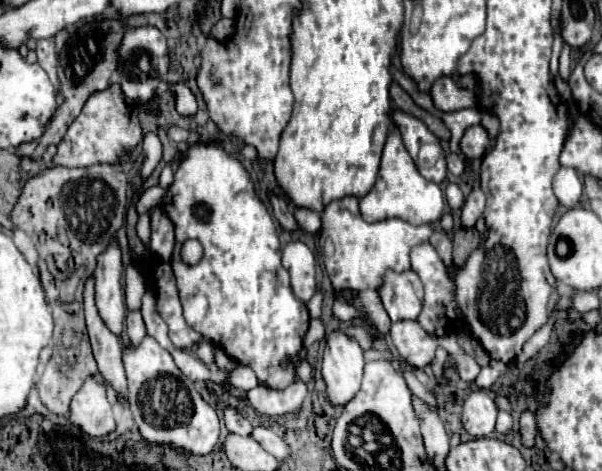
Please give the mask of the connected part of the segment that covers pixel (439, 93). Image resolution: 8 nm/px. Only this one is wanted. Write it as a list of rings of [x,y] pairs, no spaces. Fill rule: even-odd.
[[[439,77],[431,87],[431,99],[443,113],[457,111],[463,107],[475,107],[475,93],[459,89],[451,77]]]

